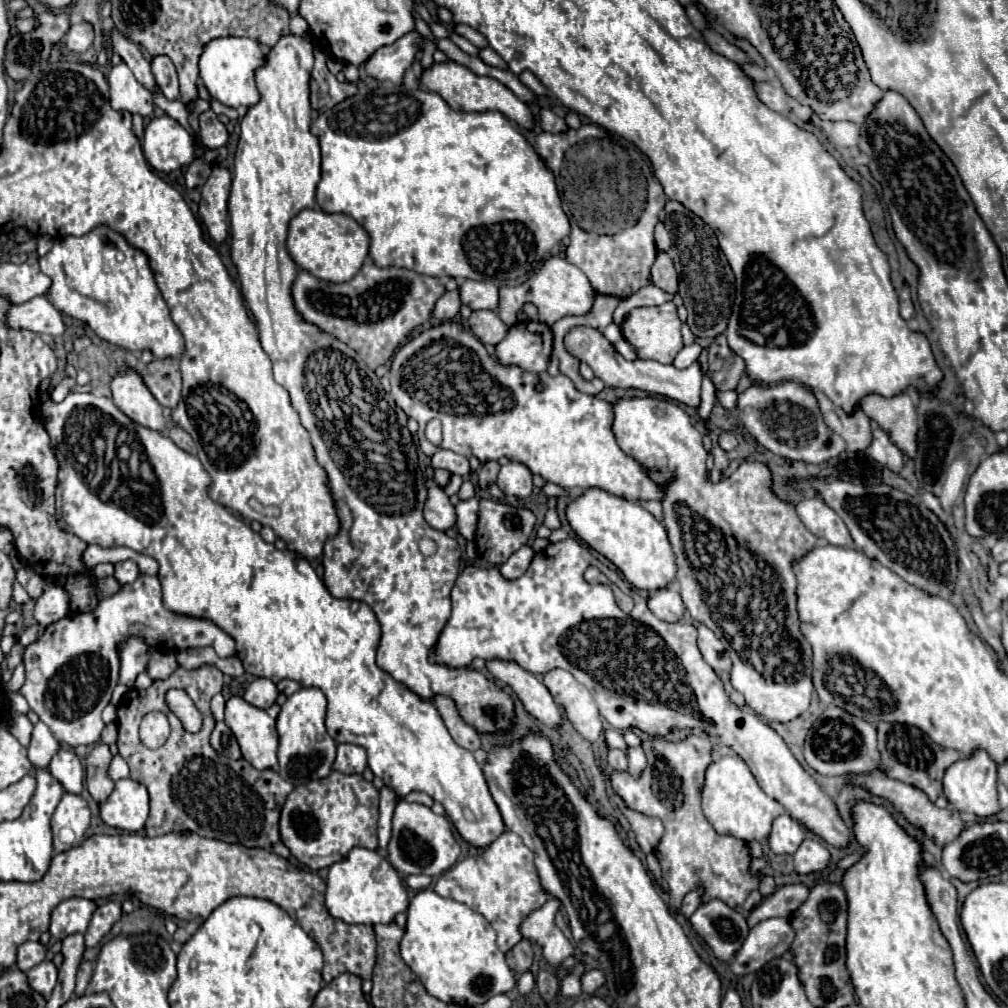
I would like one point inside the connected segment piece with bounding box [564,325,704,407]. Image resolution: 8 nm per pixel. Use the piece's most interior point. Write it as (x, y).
(681, 385)

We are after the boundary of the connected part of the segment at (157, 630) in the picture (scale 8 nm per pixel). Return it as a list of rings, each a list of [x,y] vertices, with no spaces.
[[[138,575],[134,583],[122,585],[118,593],[100,599],[94,611],[70,613],[48,625],[42,637],[24,649],[26,677],[20,693],[58,741],[74,749],[78,745],[92,745],[100,739],[104,729],[102,711],[118,685],[120,645],[130,637],[140,637],[160,651],[166,647],[172,651],[212,647],[218,657],[232,657],[236,653],[234,639],[212,621],[168,611],[162,603],[158,577]]]

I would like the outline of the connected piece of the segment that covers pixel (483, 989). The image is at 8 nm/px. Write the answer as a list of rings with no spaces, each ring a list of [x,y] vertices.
[[[432,889],[418,891],[408,907],[408,923],[406,933],[400,943],[402,959],[406,965],[422,979],[426,991],[440,1001],[454,1001],[458,1005],[478,1005],[488,1001],[498,993],[508,993],[516,981],[510,967],[504,961],[504,953],[496,947],[496,933],[490,923],[470,907],[460,901],[444,899]]]

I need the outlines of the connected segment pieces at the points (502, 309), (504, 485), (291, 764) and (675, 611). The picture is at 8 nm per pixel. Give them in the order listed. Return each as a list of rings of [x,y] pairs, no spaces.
[[[548,257],[544,261],[542,269],[536,275],[532,275],[524,285],[500,287],[498,295],[500,295],[500,301],[498,301],[496,313],[508,327],[512,327],[516,323],[516,313],[522,309],[524,303],[534,303],[538,307],[540,321],[550,327],[562,317],[590,313],[590,309],[594,305],[596,291],[592,289],[588,277],[576,265],[572,265],[572,263],[568,263],[566,259],[560,259],[560,257]]]
[[[512,461],[508,465],[502,465],[496,485],[504,491],[504,495],[528,497],[532,493],[532,473],[526,465]]]
[[[300,689],[286,699],[276,719],[278,731],[278,775],[294,787],[322,779],[332,771],[336,759],[336,741],[328,735],[326,725],[326,697],[320,689]]]
[[[662,587],[658,591],[652,591],[648,597],[650,611],[662,619],[662,621],[680,621],[684,615],[684,603],[680,599],[680,593],[674,587]]]

